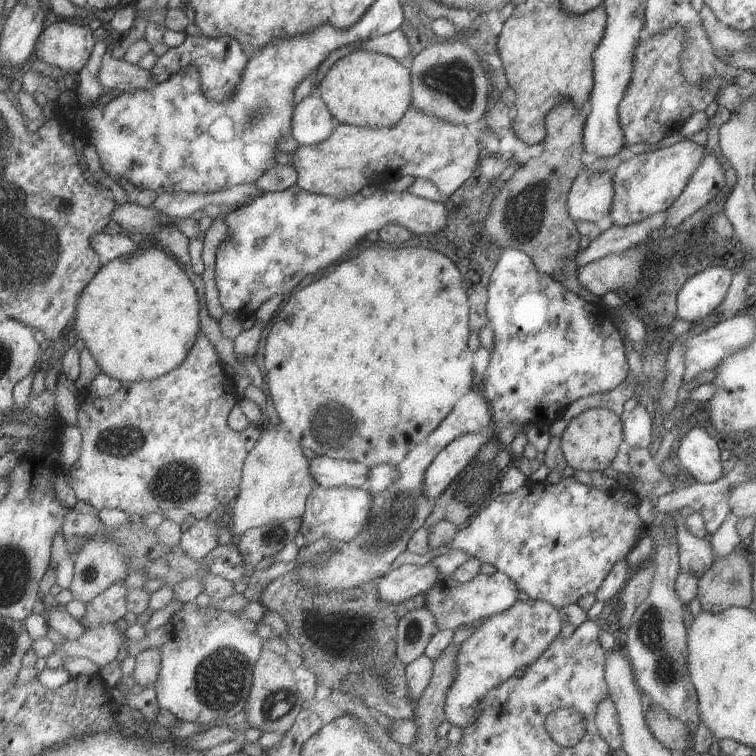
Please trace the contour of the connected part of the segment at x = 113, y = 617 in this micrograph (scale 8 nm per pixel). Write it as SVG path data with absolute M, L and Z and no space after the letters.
M115 582L111 588L95 596L87 603L87 614L80 622L87 629L91 629L101 624L115 624L117 620L121 620L128 611L127 589L126 582Z

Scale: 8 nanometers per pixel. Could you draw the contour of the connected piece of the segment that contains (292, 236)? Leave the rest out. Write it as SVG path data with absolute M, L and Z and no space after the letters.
M299 184L285 191L266 193L258 197L252 204L235 208L226 216L226 225L231 238L221 242L216 254L216 285L218 286L220 303L224 312L236 313L249 324L255 319L258 309L279 294L291 294L301 281L309 274L317 274L319 270L330 264L337 264L351 248L357 246L359 240L374 230L380 232L387 224L403 226L412 235L425 236L439 232L445 226L447 210L439 201L429 201L406 191L389 193L378 189L372 196L363 196L361 192L349 199L336 200L331 196L304 192Z

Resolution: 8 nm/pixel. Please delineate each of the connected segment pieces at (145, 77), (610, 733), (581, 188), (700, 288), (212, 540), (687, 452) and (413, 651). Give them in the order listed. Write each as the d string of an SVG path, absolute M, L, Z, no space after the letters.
M107 49L99 70L100 84L108 90L129 91L135 89L151 89L155 83L151 70L143 70L141 66L117 60L111 49Z
M603 697L595 708L594 724L597 733L605 740L611 753L619 751L621 736L619 731L618 717L609 697Z
M582 166L566 197L566 212L573 223L597 223L608 216L612 200L611 172L591 173Z
M711 267L690 277L677 292L676 317L689 323L707 317L722 302L732 274L726 267Z
M208 519L197 520L182 533L181 548L192 560L200 562L219 546L219 525L211 524Z
M691 428L680 440L677 457L697 483L713 483L723 474L720 451L703 428Z
M426 606L403 612L398 625L398 656L401 663L407 666L424 655L427 644L438 630Z

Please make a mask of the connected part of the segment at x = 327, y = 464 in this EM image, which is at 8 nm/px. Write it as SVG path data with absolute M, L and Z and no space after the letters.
M318 455L312 462L312 474L319 485L329 488L350 487L368 488L371 468L346 459L333 459L326 455Z

